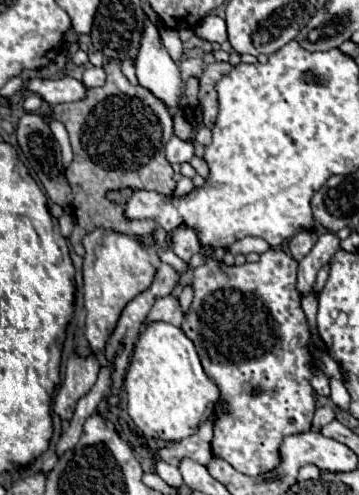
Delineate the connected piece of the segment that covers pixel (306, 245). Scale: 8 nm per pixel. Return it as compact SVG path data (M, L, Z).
M306 230L298 232L296 236L292 236L290 238L290 254L292 254L292 258L302 260L312 250L312 246L316 244L314 240L316 240L314 232L306 232Z

